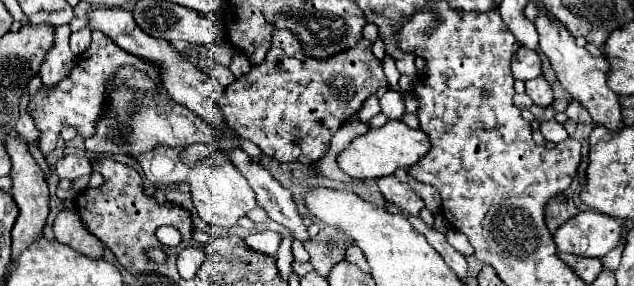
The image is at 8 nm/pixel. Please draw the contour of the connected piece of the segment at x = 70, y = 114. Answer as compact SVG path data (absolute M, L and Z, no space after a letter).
M93 31L91 47L83 55L79 55L77 65L71 71L71 75L67 79L63 79L63 83L59 83L53 91L49 91L49 93L39 91L29 103L31 117L35 119L37 127L41 129L41 139L39 139L41 155L49 155L55 149L57 137L65 125L75 125L83 137L91 137L95 133L95 123L101 117L103 103L107 99L107 81L115 77L115 71L121 65L133 65L133 67L145 71L155 83L161 85L157 67L153 67L149 61L143 61L135 55L127 55L127 51L123 51L121 47L115 47L115 43L107 35L103 35L101 31Z

